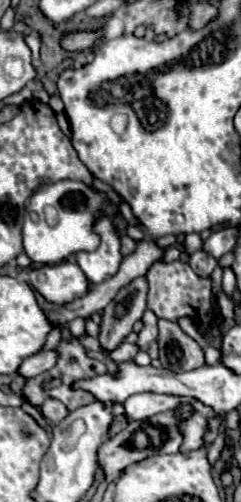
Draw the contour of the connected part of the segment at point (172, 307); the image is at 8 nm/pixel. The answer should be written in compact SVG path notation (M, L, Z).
M156 261L146 273L146 281L148 281L148 309L154 311L158 319L168 319L176 323L182 317L190 317L198 327L200 335L206 339L206 343L216 349L222 349L222 331L218 327L220 309L216 305L218 301L212 291L210 277L196 275L194 269L184 261Z

